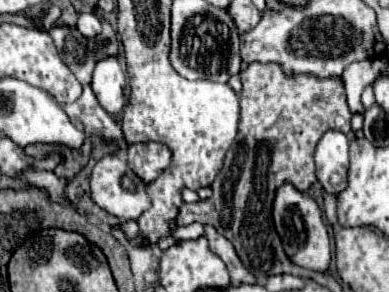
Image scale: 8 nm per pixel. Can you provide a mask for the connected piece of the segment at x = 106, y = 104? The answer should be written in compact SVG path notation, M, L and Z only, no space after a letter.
M105 56L95 62L91 88L99 100L99 104L111 114L119 114L125 106L125 72L119 66L115 56Z

